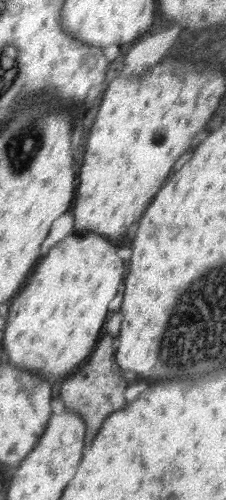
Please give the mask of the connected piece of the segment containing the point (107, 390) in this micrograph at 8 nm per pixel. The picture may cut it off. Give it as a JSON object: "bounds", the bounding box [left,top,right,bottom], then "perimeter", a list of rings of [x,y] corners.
{"bounds":[57,331,128,446],"perimeter":[[[107,331],[102,332],[102,336],[96,345],[96,350],[92,351],[92,354],[88,356],[88,362],[82,368],[77,369],[71,376],[68,376],[62,387],[57,390],[57,394],[64,401],[64,410],[79,414],[86,424],[86,442],[84,442],[84,446],[88,446],[88,442],[92,442],[92,438],[98,434],[102,422],[108,418],[106,414],[122,410],[128,404],[124,398],[124,392],[128,383],[122,379],[122,372],[119,368],[114,368],[114,352],[116,352],[116,349],[116,341],[113,340]]]}

